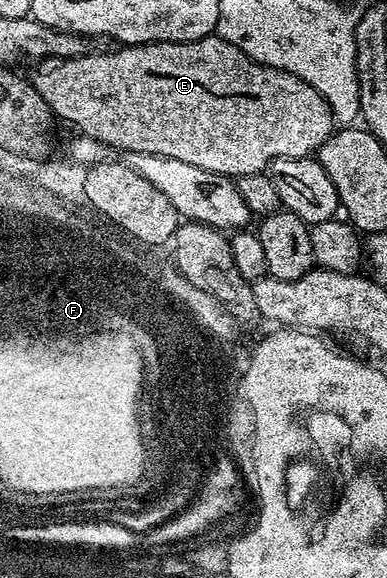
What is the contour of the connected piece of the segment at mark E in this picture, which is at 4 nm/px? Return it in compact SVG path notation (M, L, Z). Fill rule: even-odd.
M218 34L206 35L192 43L140 43L138 45L123 45L114 51L108 49L94 55L82 55L72 59L45 59L38 64L33 74L33 82L37 93L49 105L52 116L56 120L64 119L76 127L79 135L87 135L96 139L108 149L120 147L123 153L153 153L161 157L174 157L177 161L185 161L185 165L197 165L197 169L209 169L209 173L217 173L228 177L240 175L262 175L275 159L305 159L314 156L319 146L336 130L337 124L329 105L301 77L293 77L293 73L285 73L281 69L267 67L264 63L253 61L237 45L229 45L229 41L220 39Z

